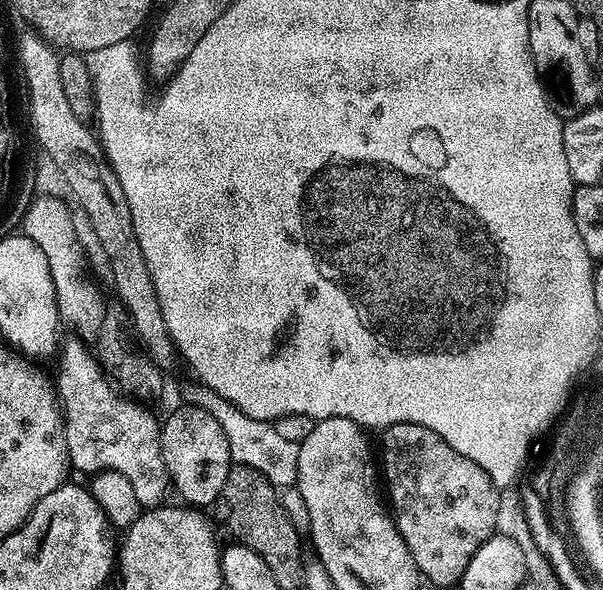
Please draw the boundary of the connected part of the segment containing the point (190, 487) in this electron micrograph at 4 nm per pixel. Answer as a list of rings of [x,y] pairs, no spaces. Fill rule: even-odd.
[[[184,403],[183,408],[175,408],[161,420],[161,458],[165,458],[165,470],[170,487],[180,496],[182,503],[196,509],[206,509],[206,504],[218,501],[223,494],[225,478],[233,463],[229,454],[229,442],[225,430],[217,423],[217,418],[196,404]]]

